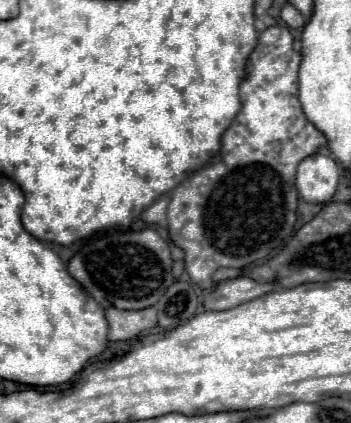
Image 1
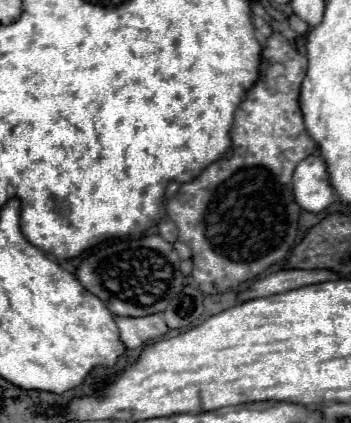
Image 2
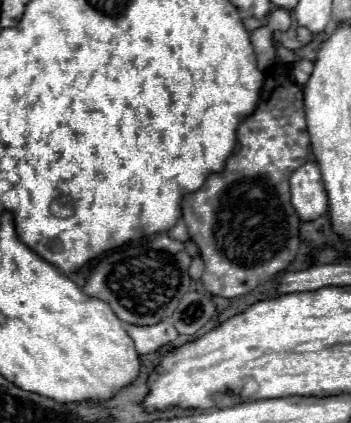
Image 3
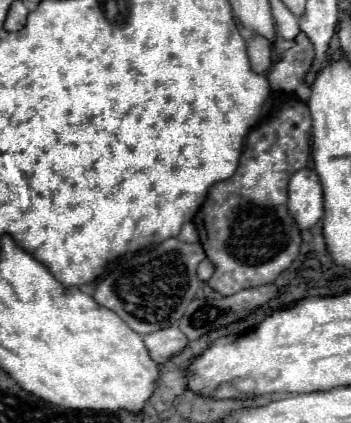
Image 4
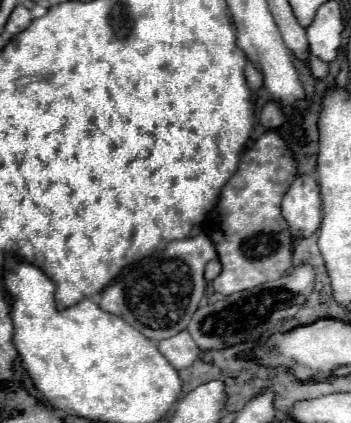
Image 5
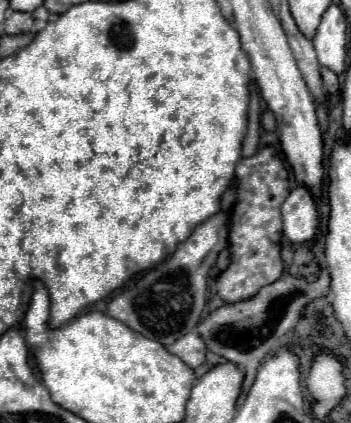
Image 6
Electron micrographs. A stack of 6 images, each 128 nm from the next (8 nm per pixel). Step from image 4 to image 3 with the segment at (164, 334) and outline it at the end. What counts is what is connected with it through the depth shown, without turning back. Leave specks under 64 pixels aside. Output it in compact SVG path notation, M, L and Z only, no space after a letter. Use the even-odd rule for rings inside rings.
M162 320L160 324L144 326L144 328L128 324L126 330L128 330L128 336L134 340L134 346L136 346L138 354L156 352L160 346L170 344L172 340L178 338L178 332L176 332L174 324L168 322L168 320Z

